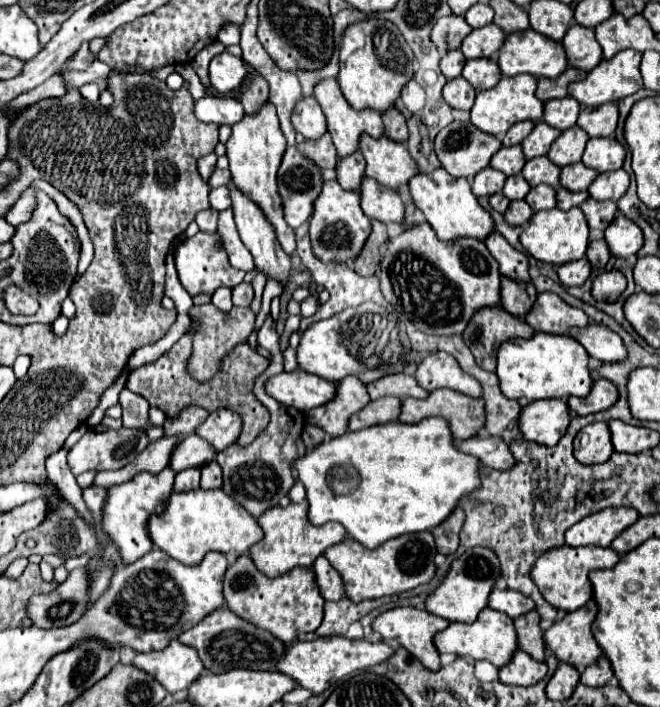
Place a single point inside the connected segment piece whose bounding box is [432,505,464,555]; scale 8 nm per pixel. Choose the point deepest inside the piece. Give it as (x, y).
(446, 535)

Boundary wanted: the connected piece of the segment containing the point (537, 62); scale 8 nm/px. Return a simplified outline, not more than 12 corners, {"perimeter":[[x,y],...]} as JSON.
{"perimeter":[[534,29],[510,33],[502,75],[556,79],[564,47]]}

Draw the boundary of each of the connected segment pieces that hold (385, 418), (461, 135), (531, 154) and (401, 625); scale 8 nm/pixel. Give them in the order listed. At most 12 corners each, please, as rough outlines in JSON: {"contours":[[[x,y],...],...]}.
{"contours":[[[380,397],[350,417],[348,429],[398,419],[400,399]],[[452,121],[434,141],[452,177],[472,179],[502,147],[472,123]],[[538,121],[524,139],[526,159],[542,157],[560,135],[554,127]],[[416,607],[374,619],[384,641],[400,643],[430,671],[440,669],[432,639],[446,619]]]}

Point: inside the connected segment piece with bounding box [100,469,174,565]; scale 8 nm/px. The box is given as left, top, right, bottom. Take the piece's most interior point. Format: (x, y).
(128, 506)

